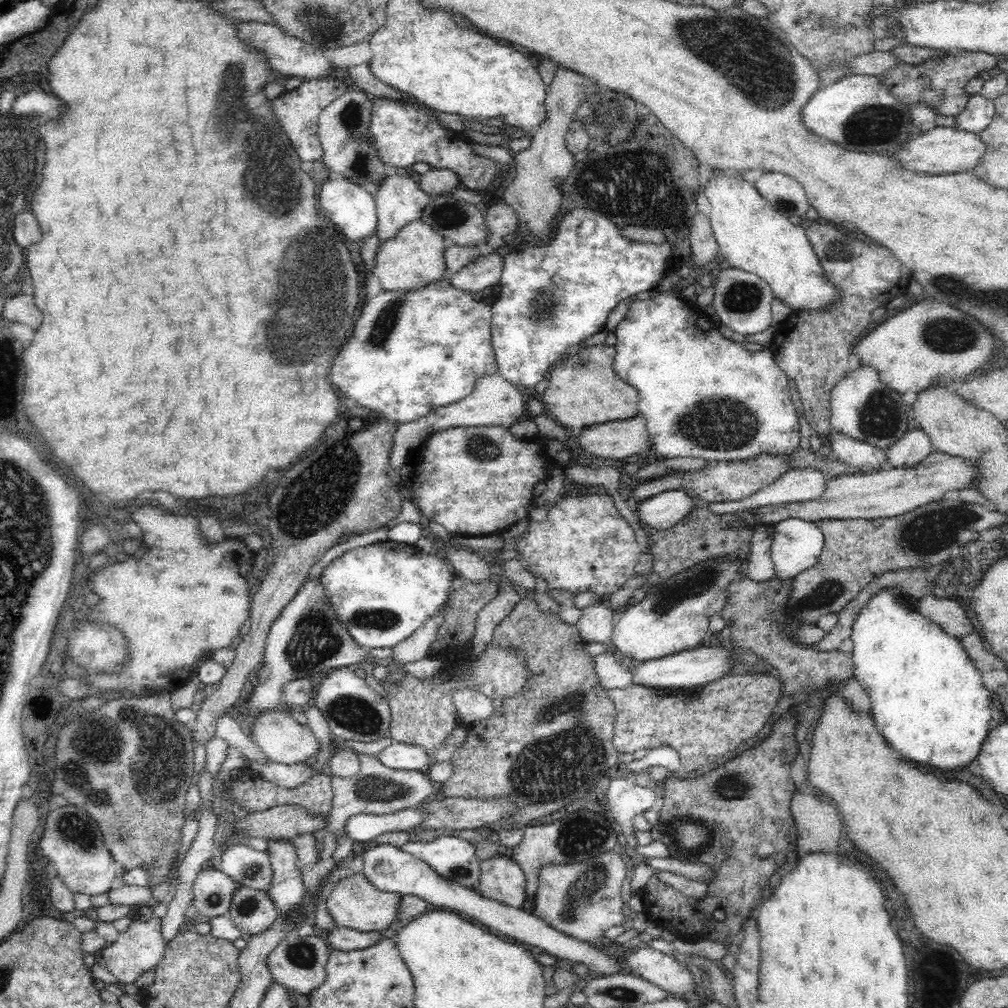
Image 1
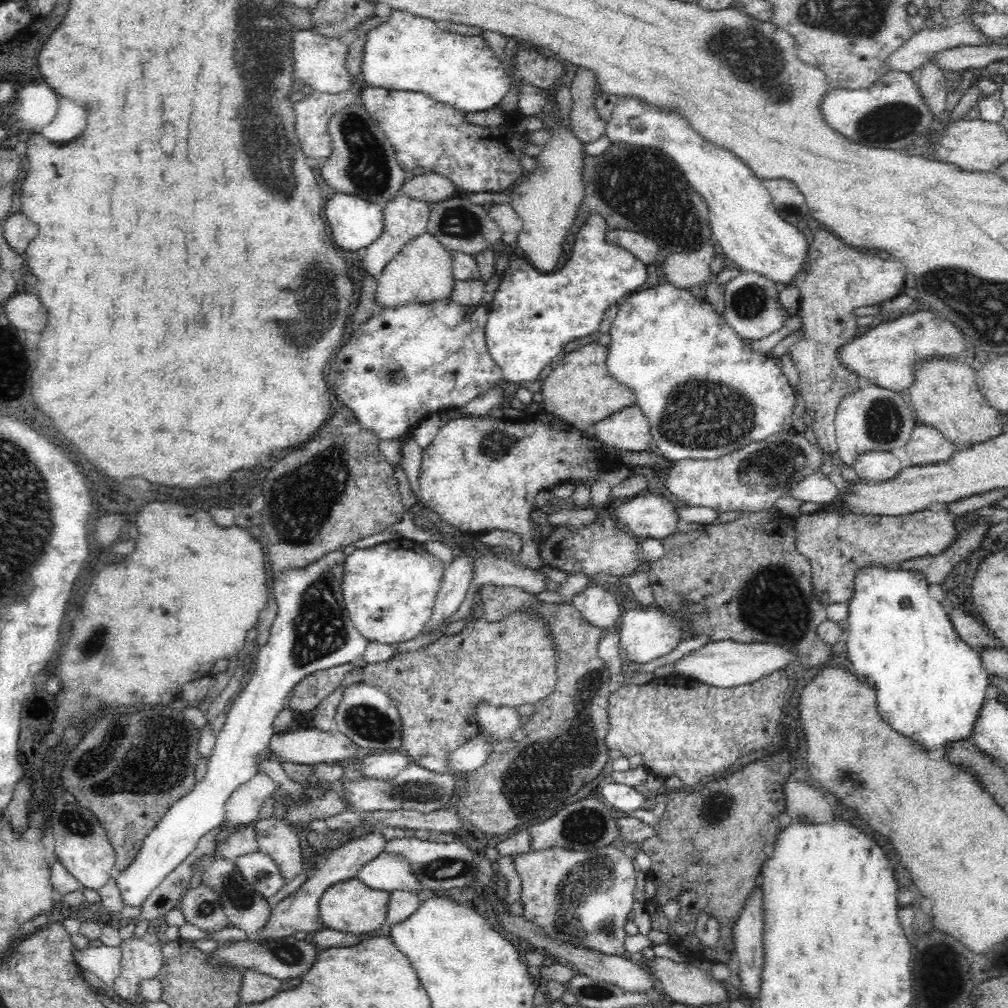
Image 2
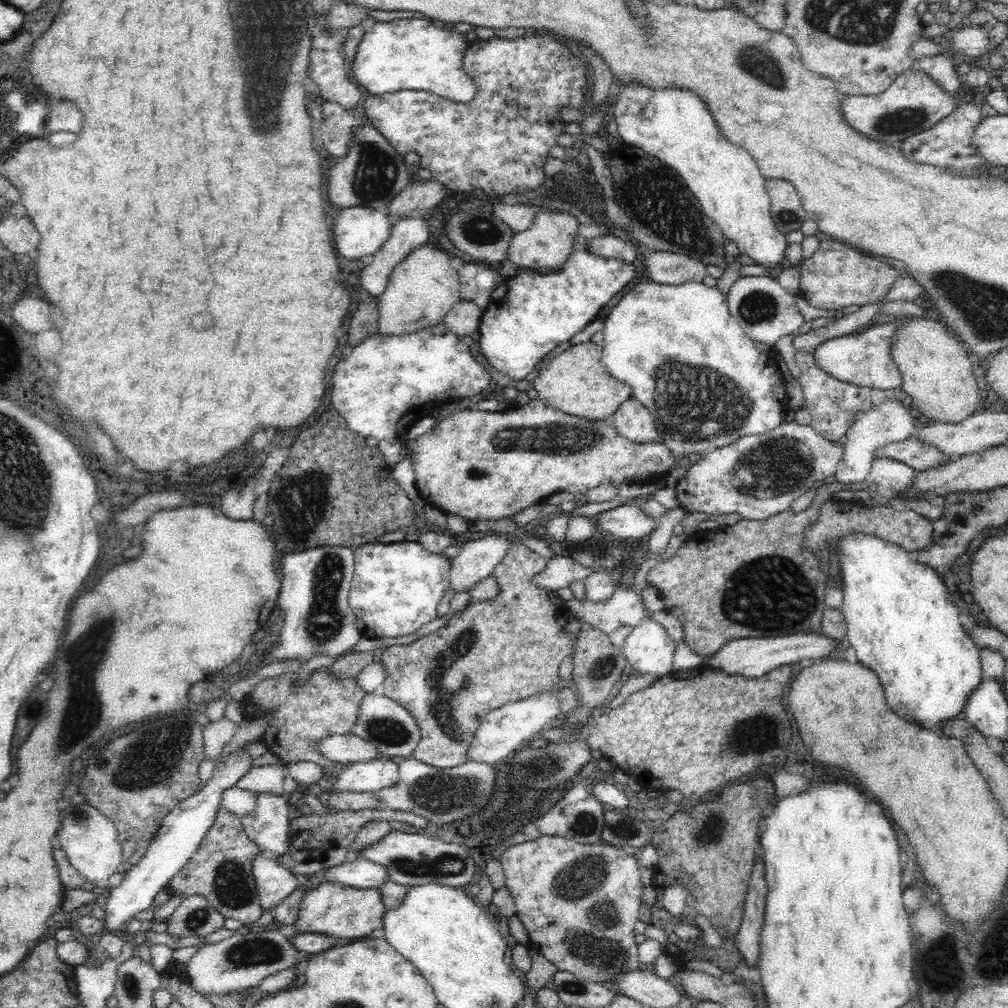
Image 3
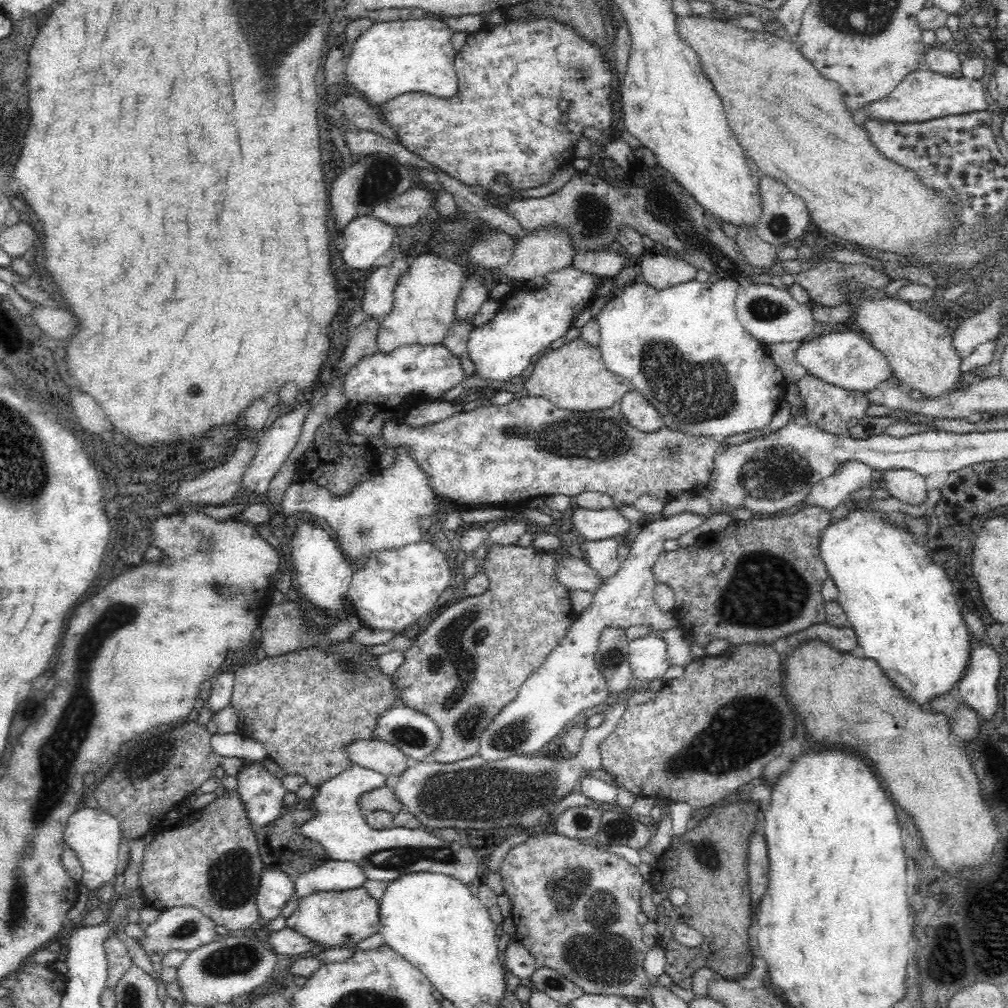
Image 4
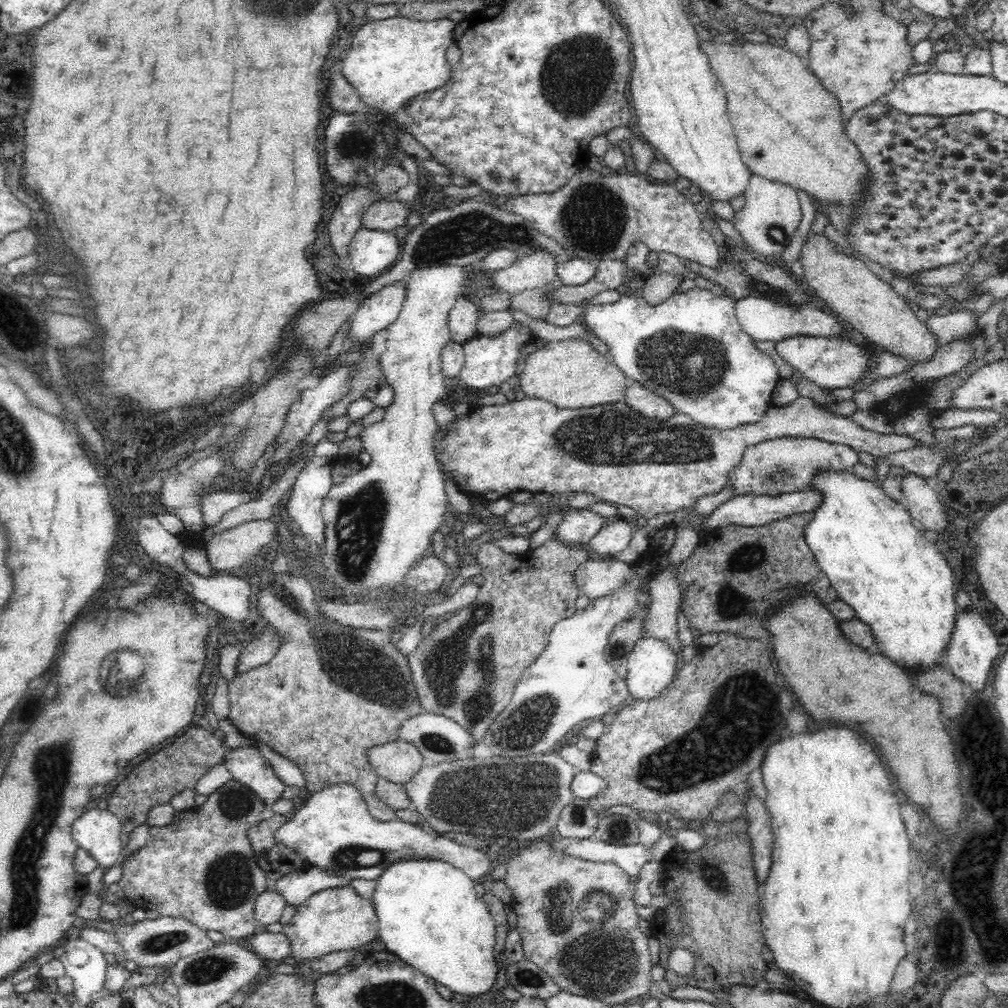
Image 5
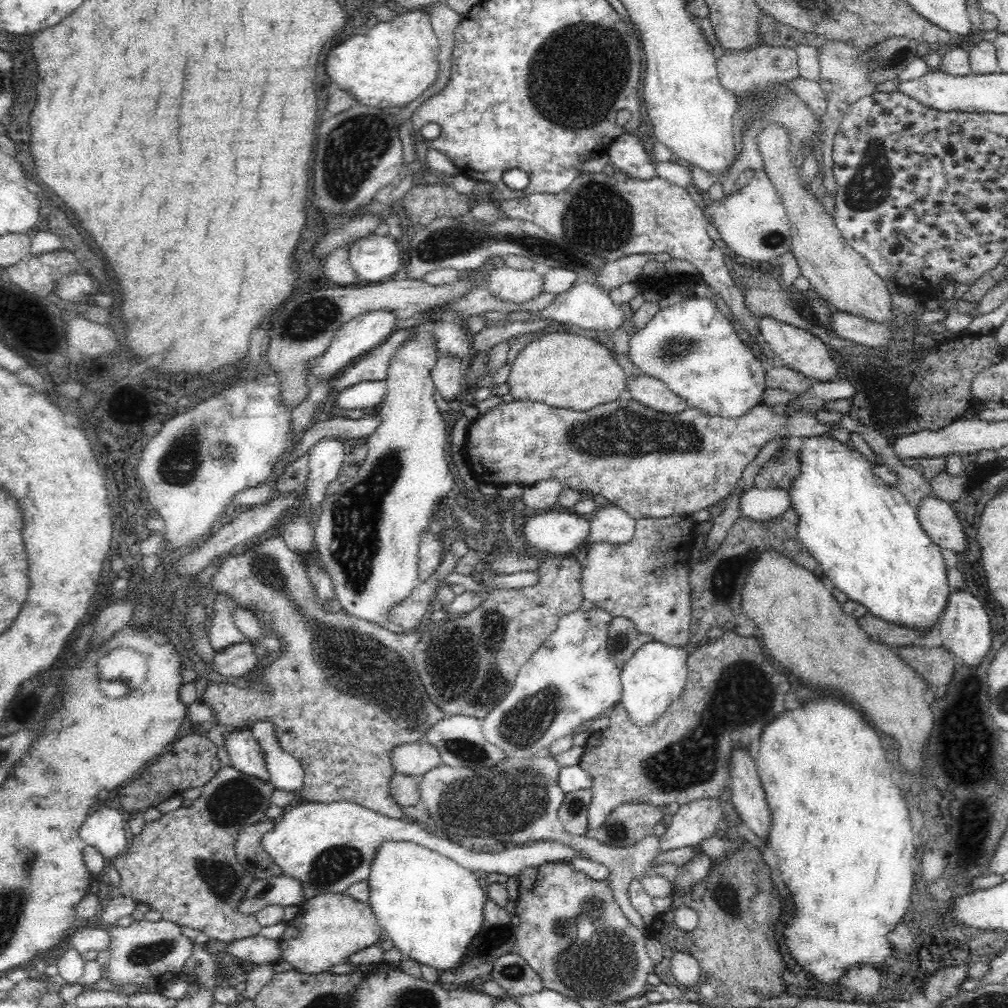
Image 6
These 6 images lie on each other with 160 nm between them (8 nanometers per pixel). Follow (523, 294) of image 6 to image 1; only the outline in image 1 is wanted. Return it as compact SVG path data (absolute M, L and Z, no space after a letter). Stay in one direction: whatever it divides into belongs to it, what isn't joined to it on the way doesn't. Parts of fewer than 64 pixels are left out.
M560 67L552 86L547 88L546 102L543 102L546 118L535 129L530 148L514 154L517 175L512 184L508 185L508 190L503 192L503 200L515 210L520 231L524 230L528 235L548 238L563 212L561 184L569 177L576 162L575 156L568 149L566 135L572 125L573 114L585 101L586 94L594 90L594 86L594 81Z

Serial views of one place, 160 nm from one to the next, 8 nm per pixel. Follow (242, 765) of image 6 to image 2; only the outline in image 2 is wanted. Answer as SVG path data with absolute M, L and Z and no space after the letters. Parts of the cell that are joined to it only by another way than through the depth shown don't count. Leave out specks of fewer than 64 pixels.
M274 815L258 818L252 827L258 844L257 850L274 859L286 881L303 872L297 829Z

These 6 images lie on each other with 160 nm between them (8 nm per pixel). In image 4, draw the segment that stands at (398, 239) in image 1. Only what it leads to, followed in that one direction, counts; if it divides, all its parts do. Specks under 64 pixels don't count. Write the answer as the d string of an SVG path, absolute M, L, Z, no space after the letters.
M422 253L410 260L408 265L409 269L399 278L395 287L393 309L380 321L377 345L379 350L386 354L403 346L418 344L427 347L442 343L454 323L455 304L465 283L466 274L464 274L463 268L456 265L454 261L438 257L438 255Z

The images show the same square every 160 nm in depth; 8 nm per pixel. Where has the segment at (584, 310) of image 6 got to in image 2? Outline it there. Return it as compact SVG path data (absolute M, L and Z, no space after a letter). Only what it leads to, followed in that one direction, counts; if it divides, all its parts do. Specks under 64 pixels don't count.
M658 284L647 290L639 290L634 295L626 298L617 310L616 317L609 329L610 343L607 345L606 366L612 377L624 386L627 386L635 395L635 404L647 416L651 426L651 436L656 442L658 450L671 461L682 459L702 459L718 458L724 454L733 453L734 450L741 449L750 442L764 440L772 437L776 433L788 432L792 426L792 408L796 404L796 397L792 392L792 385L780 370L780 365L770 355L765 355L754 351L751 342L742 339L738 333L726 322L721 313L715 311L712 303L705 297L698 295L692 289L680 289L672 284Z

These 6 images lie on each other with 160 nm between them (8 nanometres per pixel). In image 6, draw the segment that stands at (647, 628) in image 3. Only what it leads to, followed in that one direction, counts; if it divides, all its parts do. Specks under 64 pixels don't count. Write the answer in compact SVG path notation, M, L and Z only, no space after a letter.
M648 642L633 652L621 668L622 694L619 703L639 727L656 722L681 695L687 681L688 648Z

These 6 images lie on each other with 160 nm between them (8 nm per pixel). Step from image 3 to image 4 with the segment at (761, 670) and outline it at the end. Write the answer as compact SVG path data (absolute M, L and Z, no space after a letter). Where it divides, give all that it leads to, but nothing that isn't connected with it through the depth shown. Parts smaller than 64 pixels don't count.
M828 622L814 624L804 631L786 638L792 648L796 644L806 642L809 639L818 639L842 652L855 650L858 646L858 638L855 637L852 626L846 628L834 627L828 625Z

